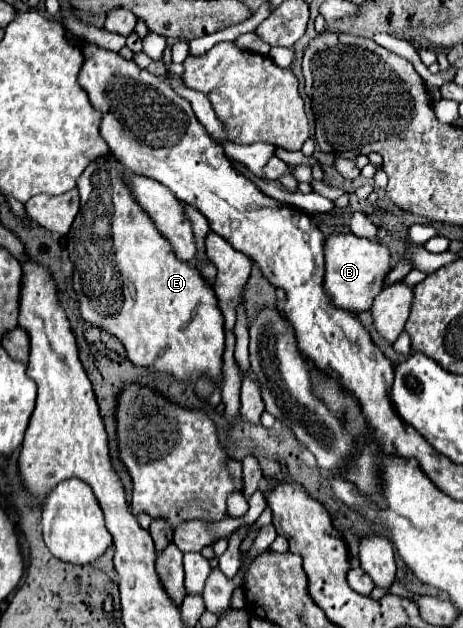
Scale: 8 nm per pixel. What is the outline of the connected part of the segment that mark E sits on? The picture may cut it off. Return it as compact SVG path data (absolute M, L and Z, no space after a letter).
M103 155L103 157L97 157L95 161L91 161L91 165L81 173L79 181L77 181L77 189L79 189L79 197L81 197L81 209L71 225L71 231L67 235L67 251L69 251L69 259L73 261L75 265L75 273L73 273L73 287L75 287L75 293L79 297L79 305L81 305L81 317L101 329L105 329L107 333L115 335L127 349L127 357L131 359L131 363L139 365L139 367L151 367L159 373L169 373L171 377L179 379L179 381L185 381L189 377L209 377L213 381L221 381L221 359L223 359L223 349L225 349L225 333L223 333L223 315L217 307L217 297L213 293L213 289L203 281L203 277L199 275L197 267L181 261L175 257L173 253L173 247L171 243L159 233L159 229L153 225L151 217L141 209L141 205L135 201L133 197L133 191L131 187L125 183L123 179L123 171L121 171L121 165L117 163L115 157L109 155Z

